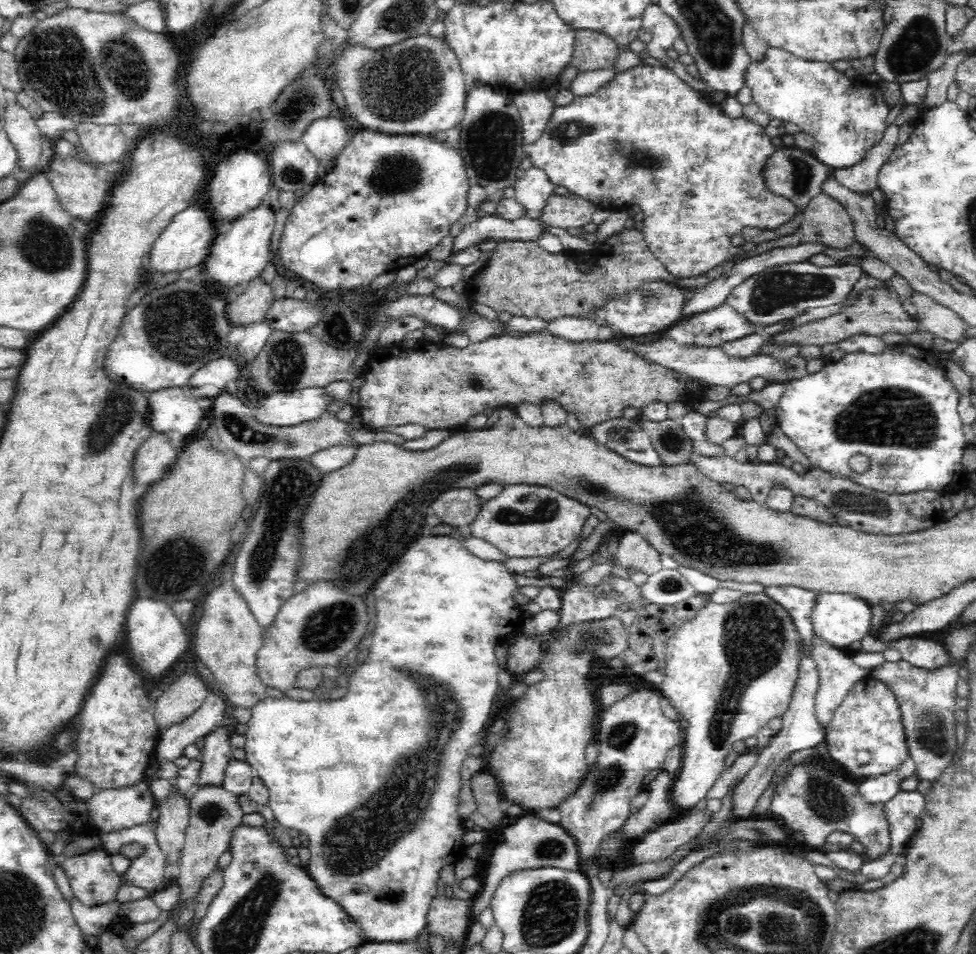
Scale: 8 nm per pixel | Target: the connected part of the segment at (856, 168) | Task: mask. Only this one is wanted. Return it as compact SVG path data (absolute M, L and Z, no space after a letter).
M895 123L888 125L882 138L866 152L865 157L848 168L833 169L835 179L854 192L872 192L877 188L877 178L882 165L895 149L898 140L898 128Z

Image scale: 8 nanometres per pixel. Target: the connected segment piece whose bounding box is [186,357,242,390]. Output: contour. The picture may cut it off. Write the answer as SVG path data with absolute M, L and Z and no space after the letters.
M228 357L218 358L200 366L194 372L194 375L189 378L186 386L206 386L206 384L210 384L210 386L216 386L216 388L223 390L224 384L228 380L234 380L238 376L238 370L242 370L238 363L230 362Z

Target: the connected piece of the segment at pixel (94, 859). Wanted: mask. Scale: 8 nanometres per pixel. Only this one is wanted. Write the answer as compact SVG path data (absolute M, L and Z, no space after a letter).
M91 851L65 860L62 868L72 892L86 907L97 907L116 900L121 878L112 868L111 857L103 851Z

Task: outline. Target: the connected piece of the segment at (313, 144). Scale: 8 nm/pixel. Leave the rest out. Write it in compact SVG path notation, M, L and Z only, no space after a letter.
M330 116L314 120L301 141L318 160L328 161L340 154L348 136L344 121Z

